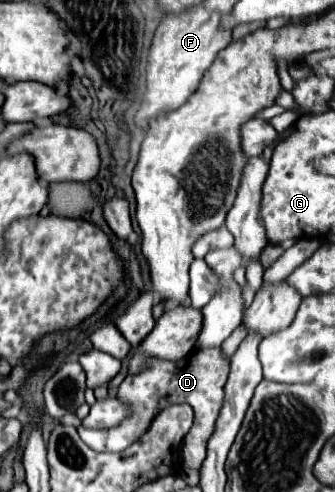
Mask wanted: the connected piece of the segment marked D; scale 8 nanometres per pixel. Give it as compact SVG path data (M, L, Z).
M195 349L189 357L181 361L149 361L141 375L127 375L118 388L117 397L126 402L131 409L131 416L125 419L117 429L85 429L79 427L81 439L97 451L123 451L137 437L143 437L153 423L153 417L161 413L161 409L173 403L189 403L194 411L192 433L183 440L179 453L180 464L187 469L199 471L201 461L207 453L209 437L213 435L213 425L217 423L217 413L221 413L221 405L225 399L223 385L229 375L229 361L221 349Z

